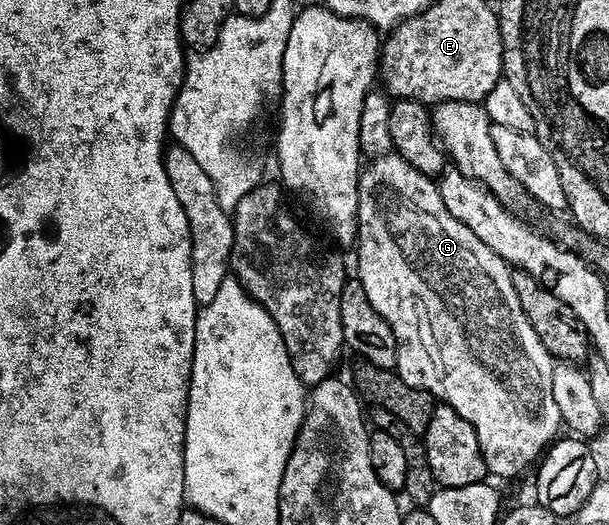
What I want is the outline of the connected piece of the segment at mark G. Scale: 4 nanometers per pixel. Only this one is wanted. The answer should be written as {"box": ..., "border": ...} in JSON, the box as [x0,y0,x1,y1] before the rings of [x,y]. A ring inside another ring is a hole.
{"box":[355,154,562,477],"border":[[[395,154],[375,157],[363,165],[355,248],[355,279],[362,282],[370,306],[386,320],[396,339],[395,371],[408,374],[412,360],[432,363],[424,372],[423,387],[474,426],[482,458],[493,477],[516,476],[527,464],[534,464],[562,432],[552,385],[554,359],[522,312],[509,265],[446,210],[433,177],[414,170],[410,162]]]}

